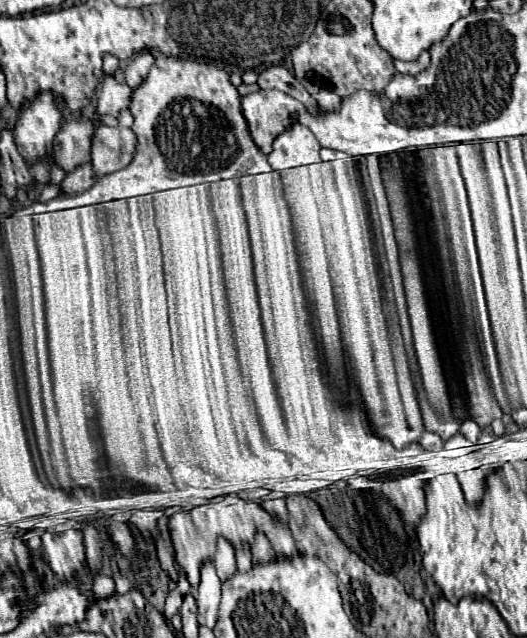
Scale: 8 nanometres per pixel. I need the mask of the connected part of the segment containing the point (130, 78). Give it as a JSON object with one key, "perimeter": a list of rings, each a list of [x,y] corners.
{"perimeter":[[[147,51],[137,53],[137,55],[127,63],[127,67],[125,67],[125,83],[127,83],[129,87],[137,89],[137,87],[143,83],[143,79],[147,77],[147,73],[149,73],[153,61],[155,61],[155,59],[153,59],[151,53],[147,53]]]}

